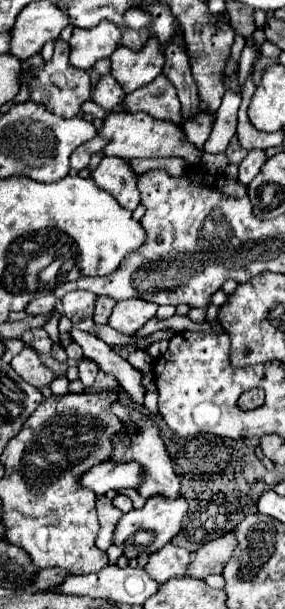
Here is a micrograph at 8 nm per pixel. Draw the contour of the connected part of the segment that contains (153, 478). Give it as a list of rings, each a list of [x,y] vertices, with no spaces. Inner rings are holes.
[[[116,402],[114,404],[114,414],[118,418],[122,418],[122,422],[126,422],[126,426],[130,426],[130,422],[134,422],[134,426],[138,428],[136,434],[132,436],[132,446],[124,446],[124,444],[118,444],[114,442],[114,462],[122,462],[122,460],[138,460],[144,468],[146,468],[146,478],[144,478],[144,484],[138,488],[138,492],[144,496],[144,498],[150,498],[150,496],[166,496],[166,498],[178,498],[180,496],[180,480],[172,468],[172,462],[168,458],[168,452],[166,452],[166,446],[158,434],[158,428],[154,426],[154,422],[150,420],[150,416],[144,412],[144,408],[128,408],[124,406],[122,402]]]

